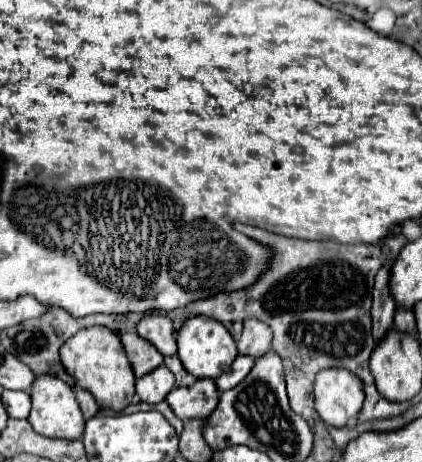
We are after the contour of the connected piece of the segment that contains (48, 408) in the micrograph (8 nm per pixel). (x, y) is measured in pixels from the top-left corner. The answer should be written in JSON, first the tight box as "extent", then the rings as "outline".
{"extent":[28,374,84,440],"outline":[[[40,374],[34,378],[30,386],[30,396],[32,396],[32,412],[28,416],[28,422],[38,434],[48,438],[66,438],[66,440],[78,440],[82,436],[84,418],[76,402],[74,390],[66,382],[50,374]]]}

